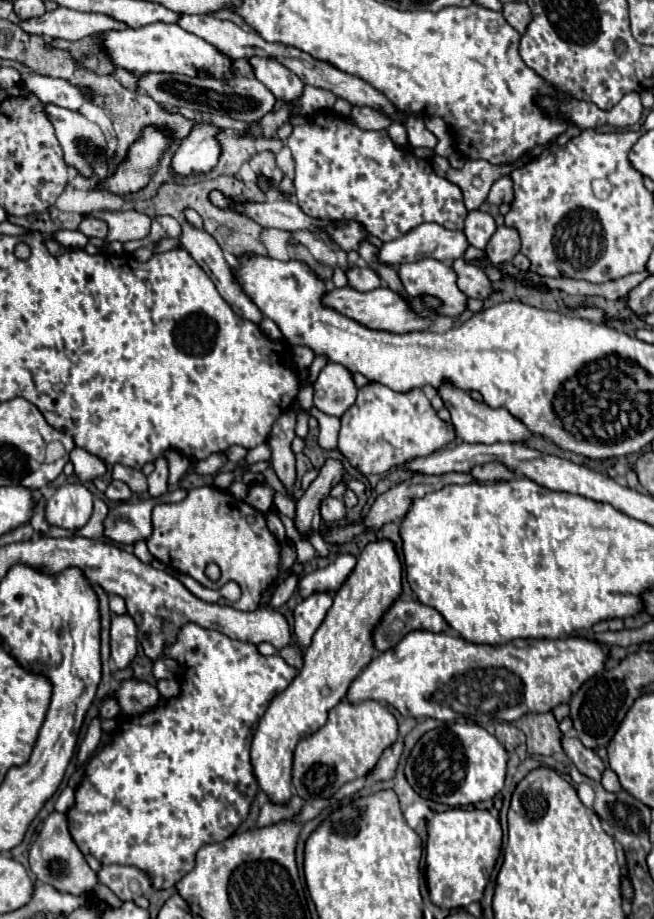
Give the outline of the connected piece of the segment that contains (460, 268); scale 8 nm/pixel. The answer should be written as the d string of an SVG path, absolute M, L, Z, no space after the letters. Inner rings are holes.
M464 258L454 260L452 264L456 276L458 276L458 288L468 296L468 298L478 298L484 300L492 292L492 282L484 274L482 268L468 264Z

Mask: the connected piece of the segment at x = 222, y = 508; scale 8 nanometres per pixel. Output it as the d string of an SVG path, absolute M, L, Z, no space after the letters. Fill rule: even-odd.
M192 488L188 496L178 504L156 504L152 510L154 532L148 540L150 554L176 568L182 574L190 574L206 588L218 590L228 580L234 580L242 588L238 602L220 598L220 606L234 606L236 610L256 610L262 590L278 576L280 544L268 532L266 518L244 500L236 500L230 492L216 488ZM208 562L216 562L222 570L218 582L210 582L204 574Z

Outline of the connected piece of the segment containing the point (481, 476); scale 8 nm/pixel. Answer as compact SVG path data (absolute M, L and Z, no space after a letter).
M488 462L488 464L482 464L482 466L474 466L470 470L470 474L474 476L476 482L496 482L496 480L514 478L514 474L506 466L502 466L500 462Z

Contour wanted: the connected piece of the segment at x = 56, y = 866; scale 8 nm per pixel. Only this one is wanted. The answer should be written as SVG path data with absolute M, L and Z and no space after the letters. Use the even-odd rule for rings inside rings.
M52 812L46 818L46 822L38 834L38 840L32 844L32 848L30 848L30 870L34 872L34 876L40 882L52 884L60 892L84 896L84 894L92 894L98 884L96 872L86 864L84 854L72 842L72 836L68 832L66 814L60 814L60 812Z

